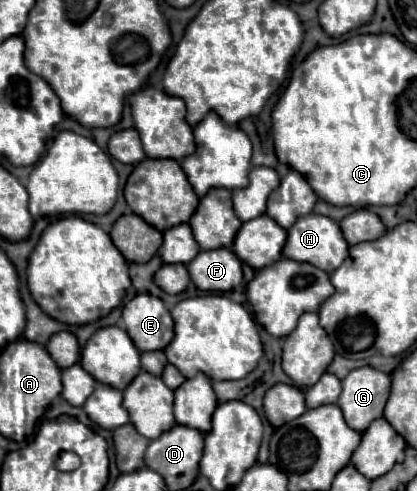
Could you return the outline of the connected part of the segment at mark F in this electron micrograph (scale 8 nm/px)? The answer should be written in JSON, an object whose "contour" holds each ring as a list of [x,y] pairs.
{"contour":[[[205,250],[187,264],[193,284],[203,292],[229,292],[241,284],[241,260],[229,250]]]}

